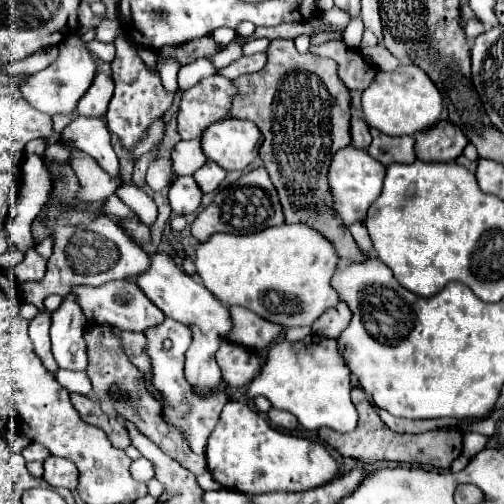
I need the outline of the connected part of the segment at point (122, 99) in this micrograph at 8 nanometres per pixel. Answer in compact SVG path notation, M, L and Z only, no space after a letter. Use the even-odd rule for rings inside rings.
M118 36L114 40L114 46L116 46L116 58L112 62L112 80L114 80L116 90L114 90L114 96L110 100L106 124L108 124L110 132L114 132L120 138L122 146L126 150L130 150L146 134L148 126L154 120L164 116L164 112L172 104L174 94L168 94L162 88L160 76L156 72L150 72L144 66L144 62L140 60L140 56L136 52L136 46L126 36Z

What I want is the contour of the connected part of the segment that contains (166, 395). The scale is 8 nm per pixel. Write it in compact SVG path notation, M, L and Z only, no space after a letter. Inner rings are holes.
M166 318L162 324L158 324L154 328L148 328L144 332L144 336L148 340L146 352L148 352L150 364L152 364L152 386L162 396L162 416L164 416L164 420L170 426L180 430L180 434L188 442L190 450L194 450L194 454L204 454L208 436L212 434L224 404L230 400L228 392L216 388L216 390L200 394L186 382L186 378L184 378L184 352L190 346L190 332L186 330L186 326L182 326L176 320ZM166 338L172 340L170 350L162 350L162 340L166 340Z

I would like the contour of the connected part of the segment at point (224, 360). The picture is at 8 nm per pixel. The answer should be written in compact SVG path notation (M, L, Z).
M222 342L216 358L222 370L222 378L228 386L248 384L250 380L254 380L254 376L258 376L262 368L262 360L254 352L234 342Z

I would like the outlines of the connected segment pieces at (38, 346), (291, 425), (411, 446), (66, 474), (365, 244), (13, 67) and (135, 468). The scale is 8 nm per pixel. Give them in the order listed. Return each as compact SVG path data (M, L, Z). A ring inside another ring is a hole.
M38 314L38 316L30 322L30 338L32 338L34 350L36 350L36 354L40 356L44 368L46 368L50 374L56 374L58 364L56 364L52 352L50 352L50 336L48 336L48 330L50 330L50 316L46 316L46 314Z
M270 408L268 418L270 418L270 422L272 422L274 426L278 426L278 428L282 428L282 430L294 430L294 428L298 426L296 416L290 414L290 412L286 412L286 410L274 410L274 408Z
M352 388L352 402L356 402L356 406L360 406L360 412L364 412L364 416L360 416L354 432L338 434L338 432L328 430L328 428L318 430L320 440L330 444L338 452L344 452L344 456L348 456L348 458L356 458L356 460L362 460L366 464L388 460L388 462L398 462L398 464L420 464L420 466L446 470L446 468L450 468L452 460L456 460L462 454L464 434L460 428L440 428L440 430L414 434L414 436L412 434L398 434L398 432L392 432L380 420L376 408L368 402L366 394L362 394L360 388Z
M48 456L44 460L42 478L54 488L76 490L76 484L78 484L76 466L70 460L64 460L64 458L58 458L58 456Z
M354 222L354 224L350 226L350 232L352 232L356 244L358 244L366 254L370 254L370 252L372 252L372 242L370 242L370 236L368 236L368 230L366 230L364 222Z
M51 46L38 51L36 54L6 66L5 71L8 78L16 78L22 75L31 75L51 65L58 57L58 47ZM45 50L45 51L42 51Z
M138 458L130 466L130 474L138 482L148 482L152 478L152 474L154 474L154 466L150 466L150 460L146 460L146 458Z

